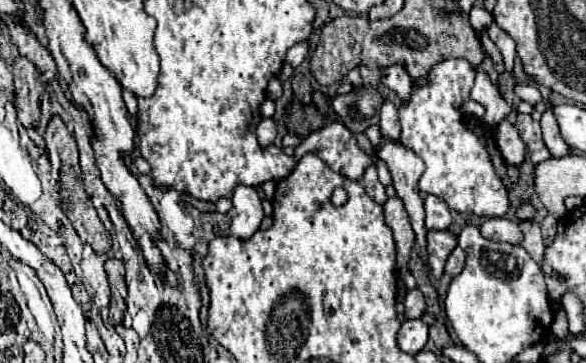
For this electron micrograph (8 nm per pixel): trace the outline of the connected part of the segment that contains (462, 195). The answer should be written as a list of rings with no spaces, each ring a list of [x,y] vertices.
[[[443,60],[429,72],[427,78],[429,78],[429,84],[423,88],[413,88],[411,102],[399,108],[399,118],[403,128],[401,144],[405,144],[405,148],[413,150],[425,162],[425,172],[419,178],[421,192],[441,196],[441,200],[445,200],[447,206],[457,212],[465,212],[471,216],[503,216],[509,208],[507,190],[499,180],[499,176],[495,174],[495,168],[491,164],[487,150],[481,146],[479,138],[469,128],[465,128],[463,114],[455,108],[459,102],[469,100],[469,92],[475,80],[473,66],[467,60]]]

